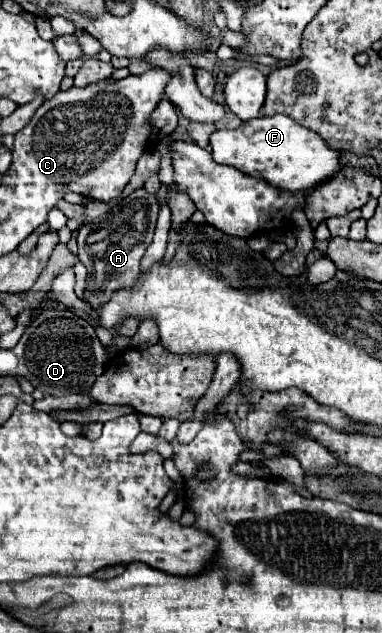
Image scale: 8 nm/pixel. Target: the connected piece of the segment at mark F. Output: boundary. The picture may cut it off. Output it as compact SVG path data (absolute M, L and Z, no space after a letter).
M284 114L262 116L242 122L238 128L216 130L210 136L212 156L218 164L228 164L240 172L256 178L264 178L282 190L298 192L312 190L322 180L330 178L340 166L340 152L334 152L320 134L308 130Z

